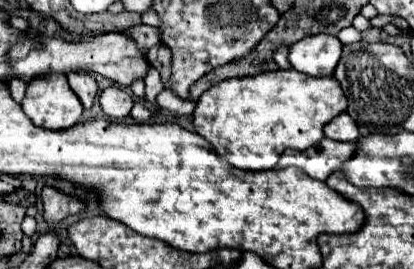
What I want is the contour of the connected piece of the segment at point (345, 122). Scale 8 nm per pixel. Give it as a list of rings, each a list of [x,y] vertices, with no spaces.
[[[341,113],[331,121],[331,125],[325,125],[325,135],[335,141],[357,141],[359,129],[347,113]]]

